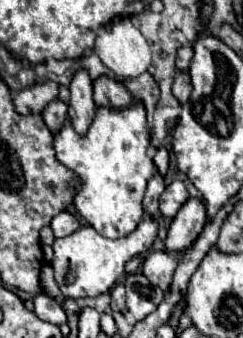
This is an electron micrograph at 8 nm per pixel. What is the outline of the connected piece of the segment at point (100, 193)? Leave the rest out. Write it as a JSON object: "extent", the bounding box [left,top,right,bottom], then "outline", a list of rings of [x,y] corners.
{"extent":[54,102,156,238],"outline":[[[134,102],[128,110],[98,108],[86,136],[78,136],[70,122],[54,134],[56,158],[82,178],[74,204],[82,218],[98,234],[106,238],[122,238],[134,232],[134,228],[144,220],[142,200],[146,182],[156,172],[152,158],[148,156],[148,148],[150,134],[146,126],[146,110],[138,102]]]}

